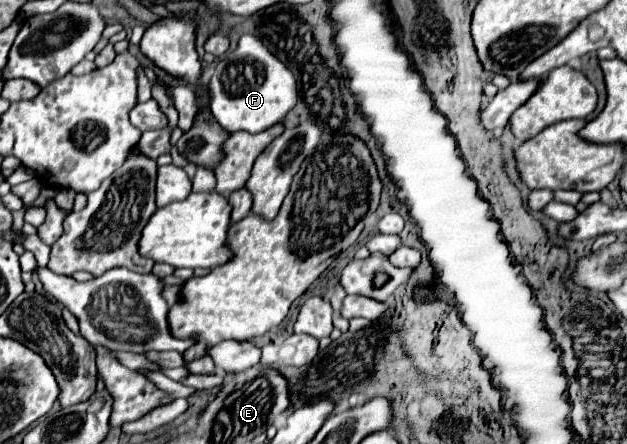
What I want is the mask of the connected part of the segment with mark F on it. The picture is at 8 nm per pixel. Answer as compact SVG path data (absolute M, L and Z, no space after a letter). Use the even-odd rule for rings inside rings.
M244 34L236 50L228 52L216 64L208 86L212 90L212 114L228 132L262 132L264 128L270 128L280 122L296 106L298 100L298 88L292 72L276 56L272 56L264 48L264 44L256 40L256 36L250 34Z

